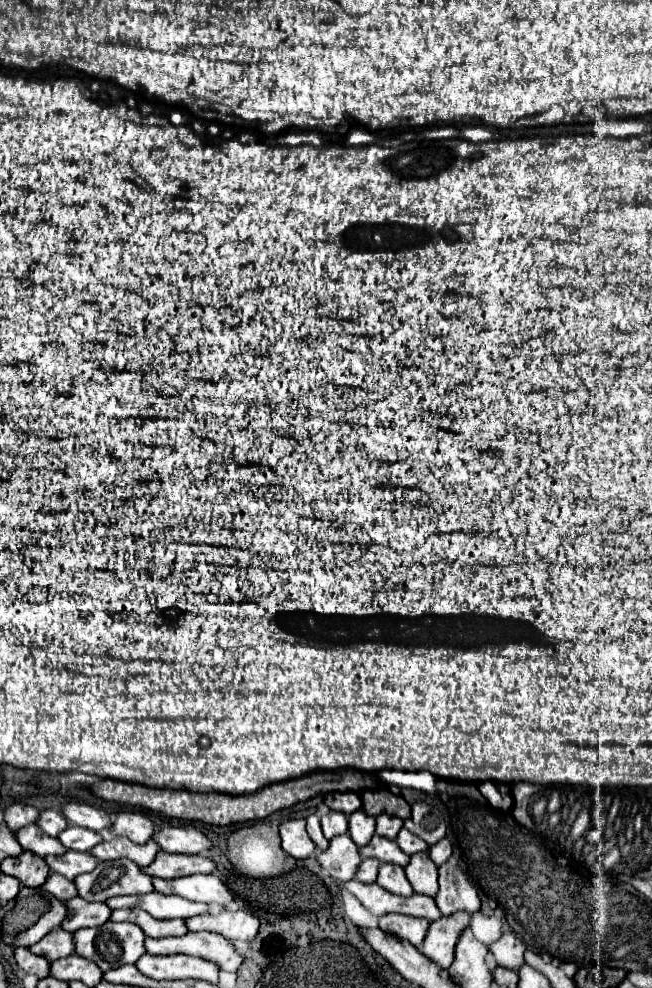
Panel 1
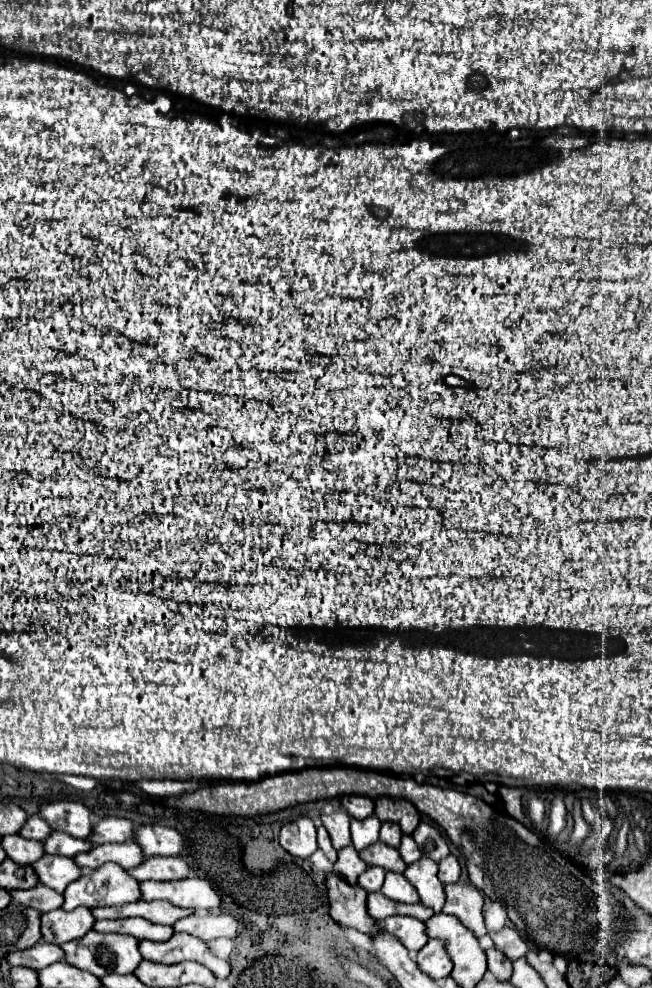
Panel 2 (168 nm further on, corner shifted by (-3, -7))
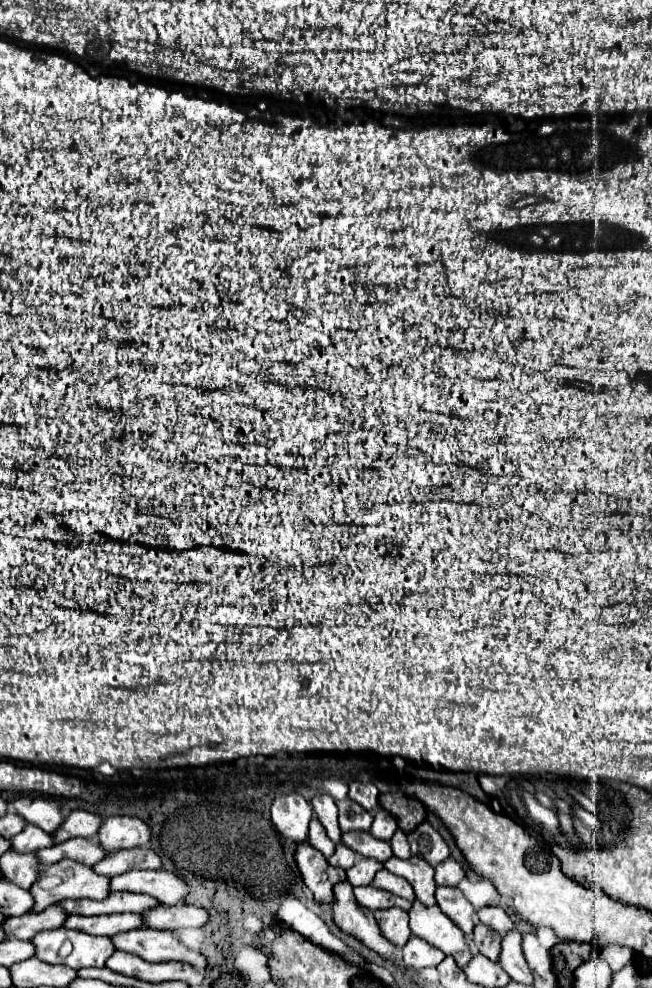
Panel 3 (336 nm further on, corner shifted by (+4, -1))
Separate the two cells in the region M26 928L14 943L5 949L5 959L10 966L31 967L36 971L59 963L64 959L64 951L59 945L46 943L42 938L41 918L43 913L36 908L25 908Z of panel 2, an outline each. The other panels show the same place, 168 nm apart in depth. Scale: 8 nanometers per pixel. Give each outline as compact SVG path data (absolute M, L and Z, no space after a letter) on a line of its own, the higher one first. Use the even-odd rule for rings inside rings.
M32 907L25 908L24 912L27 916L26 928L24 928L18 941L5 949L6 952L14 953L16 951L31 949L42 938L41 918L43 913Z
M39 940L35 947L31 949L16 951L14 953L4 953L5 959L10 963L10 966L31 967L36 971L59 963L64 959L64 951L59 945L46 943L44 940Z

